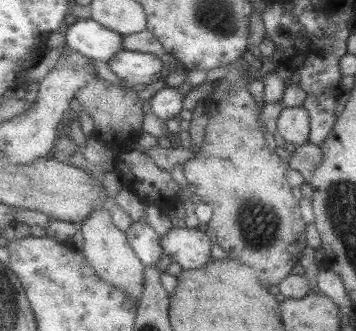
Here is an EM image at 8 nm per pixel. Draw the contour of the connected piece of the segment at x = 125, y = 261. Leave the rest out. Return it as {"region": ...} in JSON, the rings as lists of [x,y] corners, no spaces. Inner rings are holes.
{"region":[[[107,203],[95,206],[92,209],[92,212],[80,222],[80,232],[83,236],[81,253],[86,262],[93,268],[96,276],[114,286],[114,288],[124,291],[137,306],[137,300],[142,294],[143,268],[145,266],[128,244],[125,232],[114,227],[110,213],[108,213]]]}

